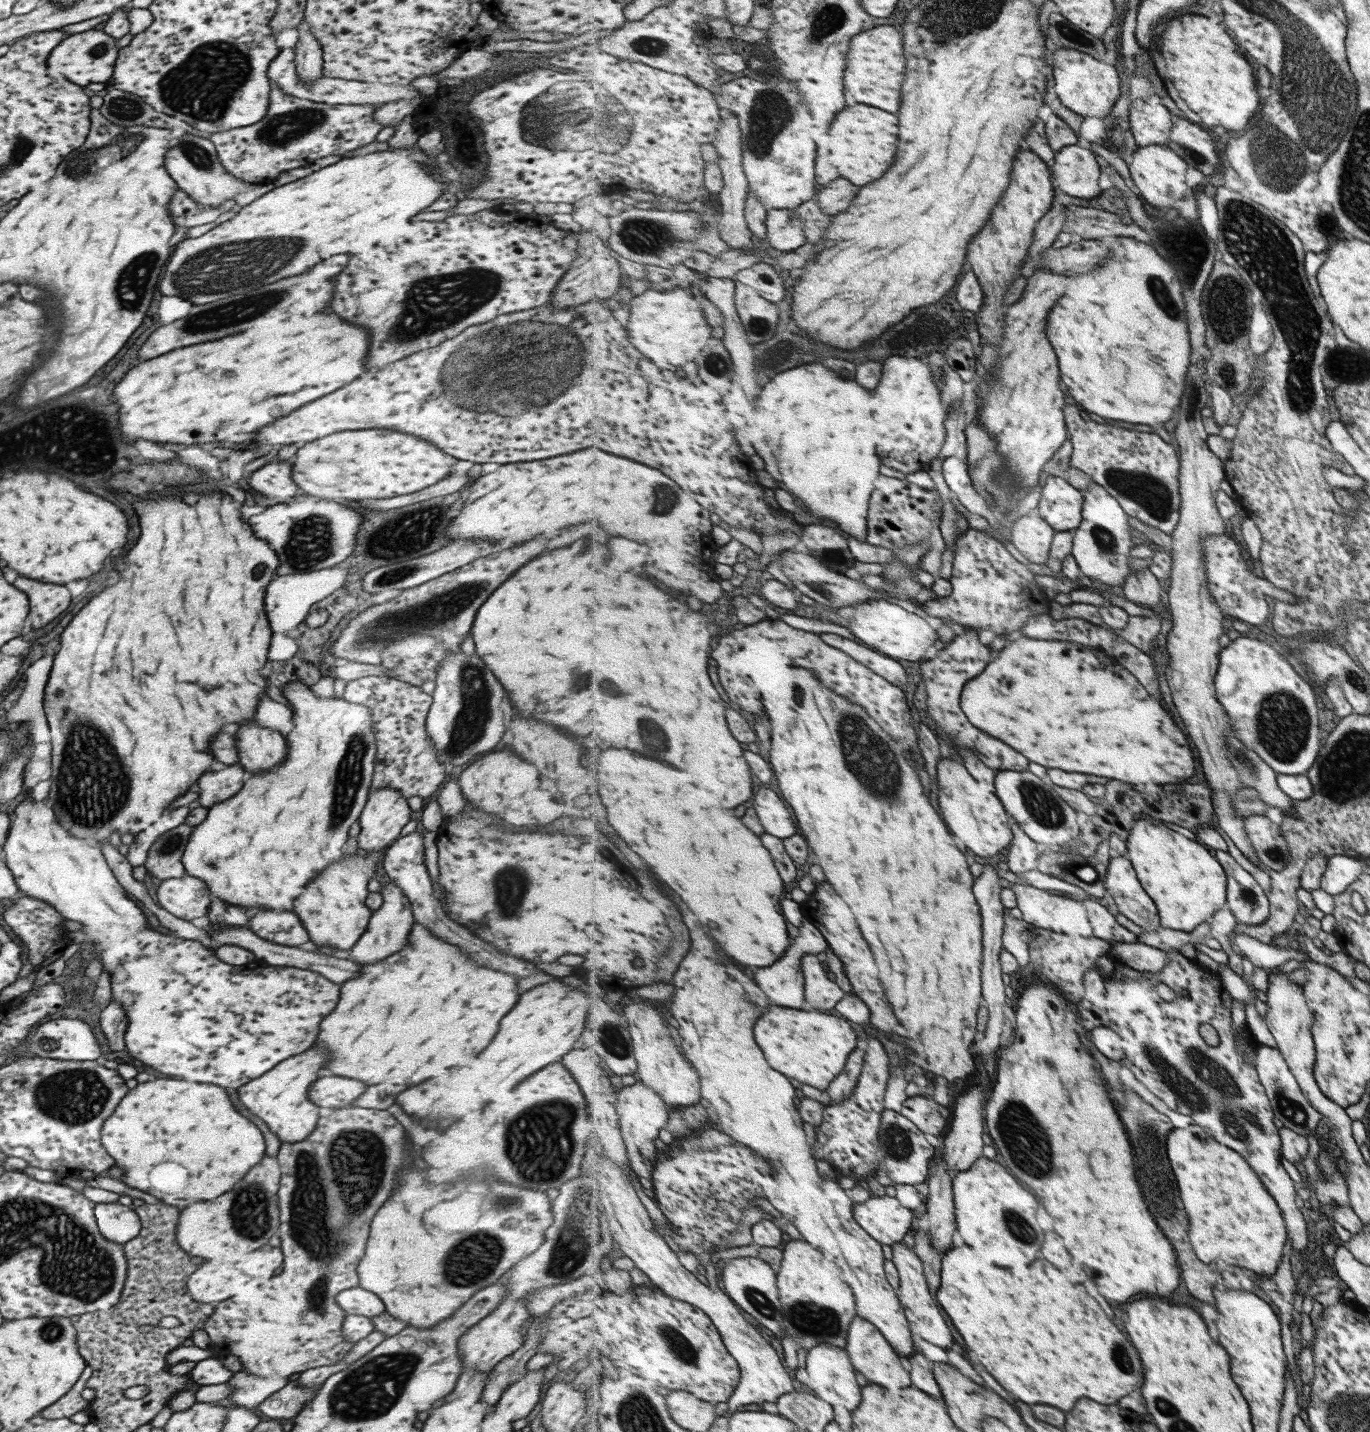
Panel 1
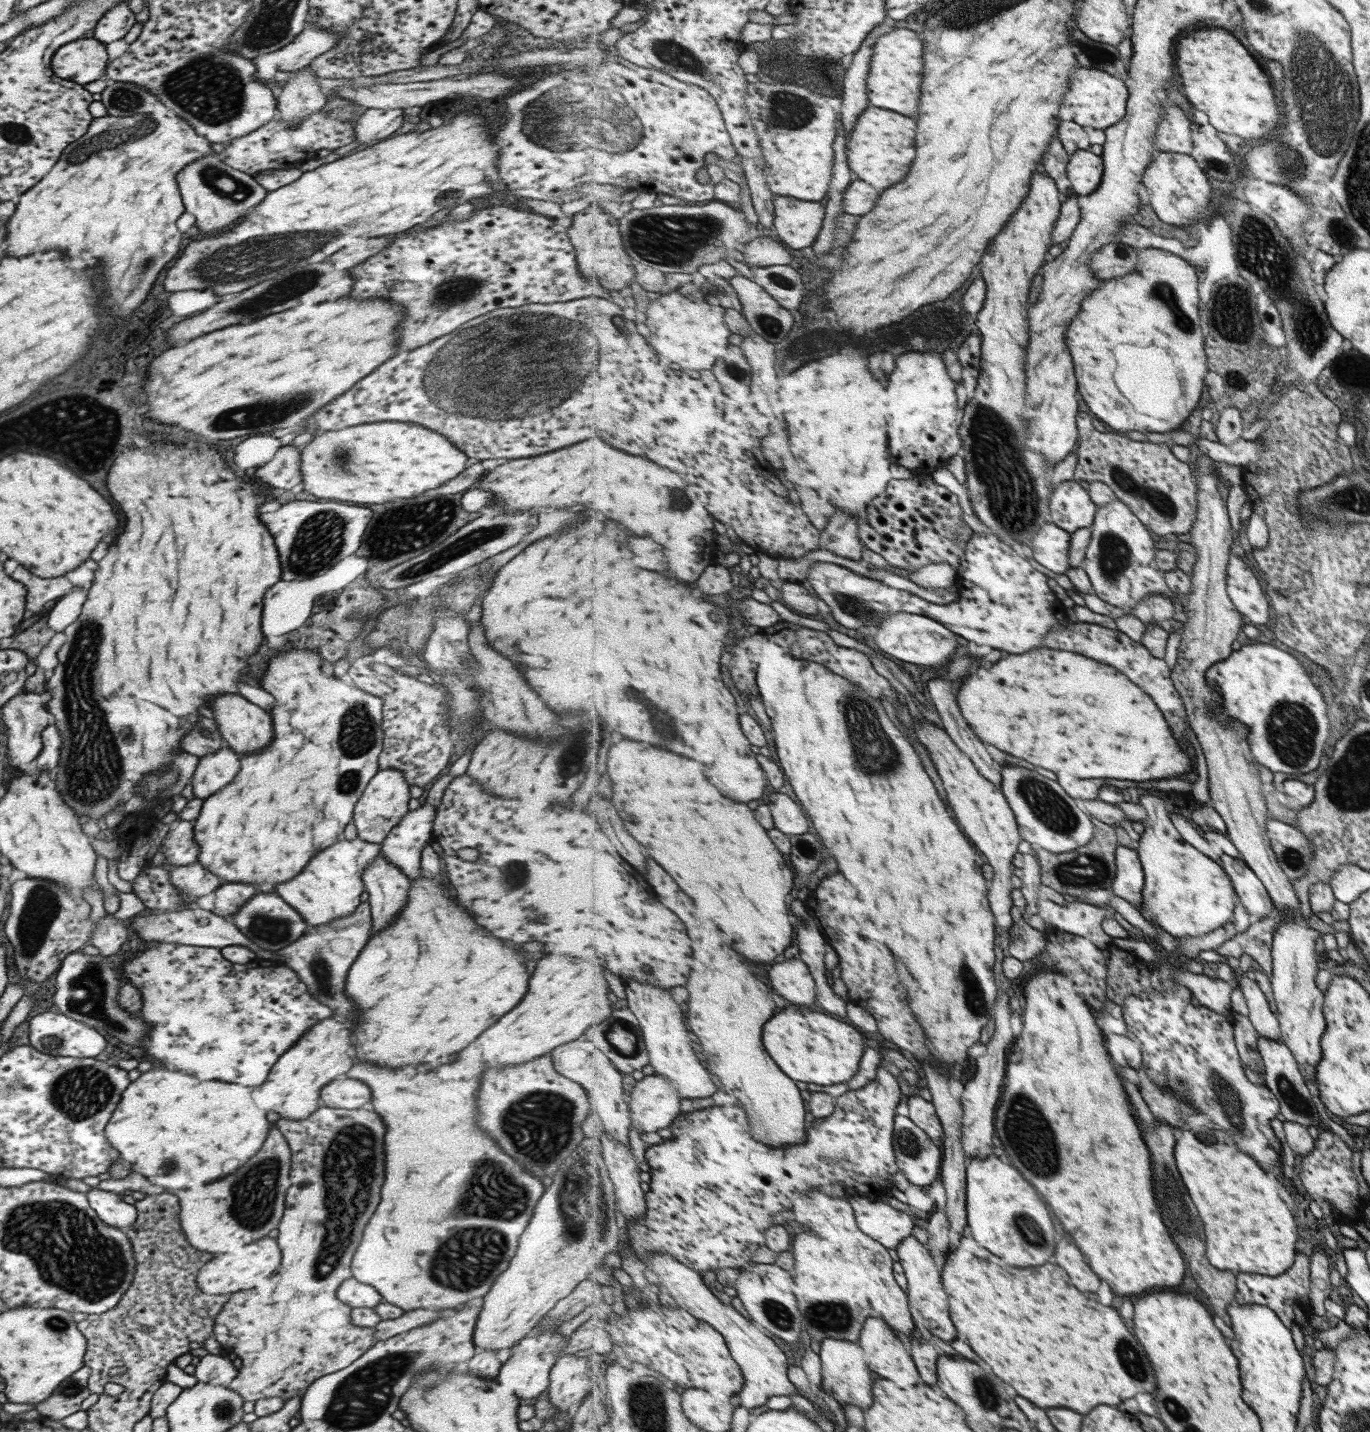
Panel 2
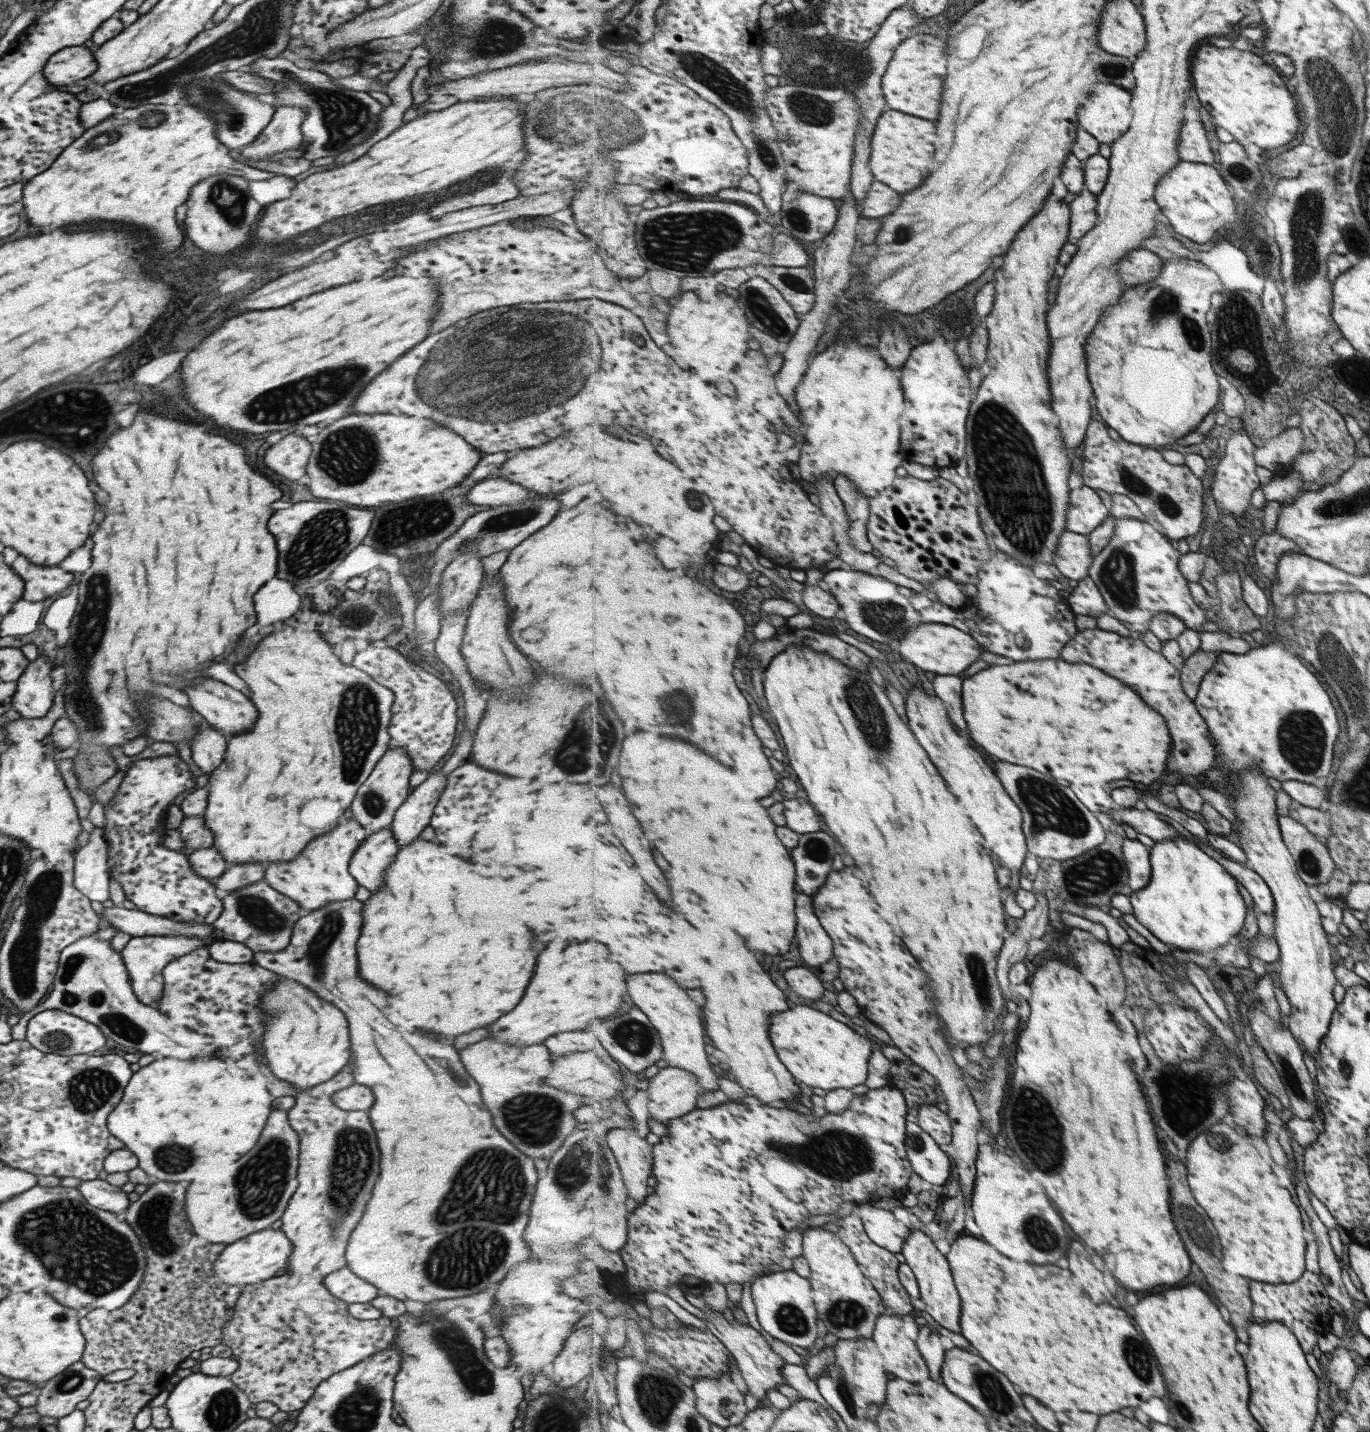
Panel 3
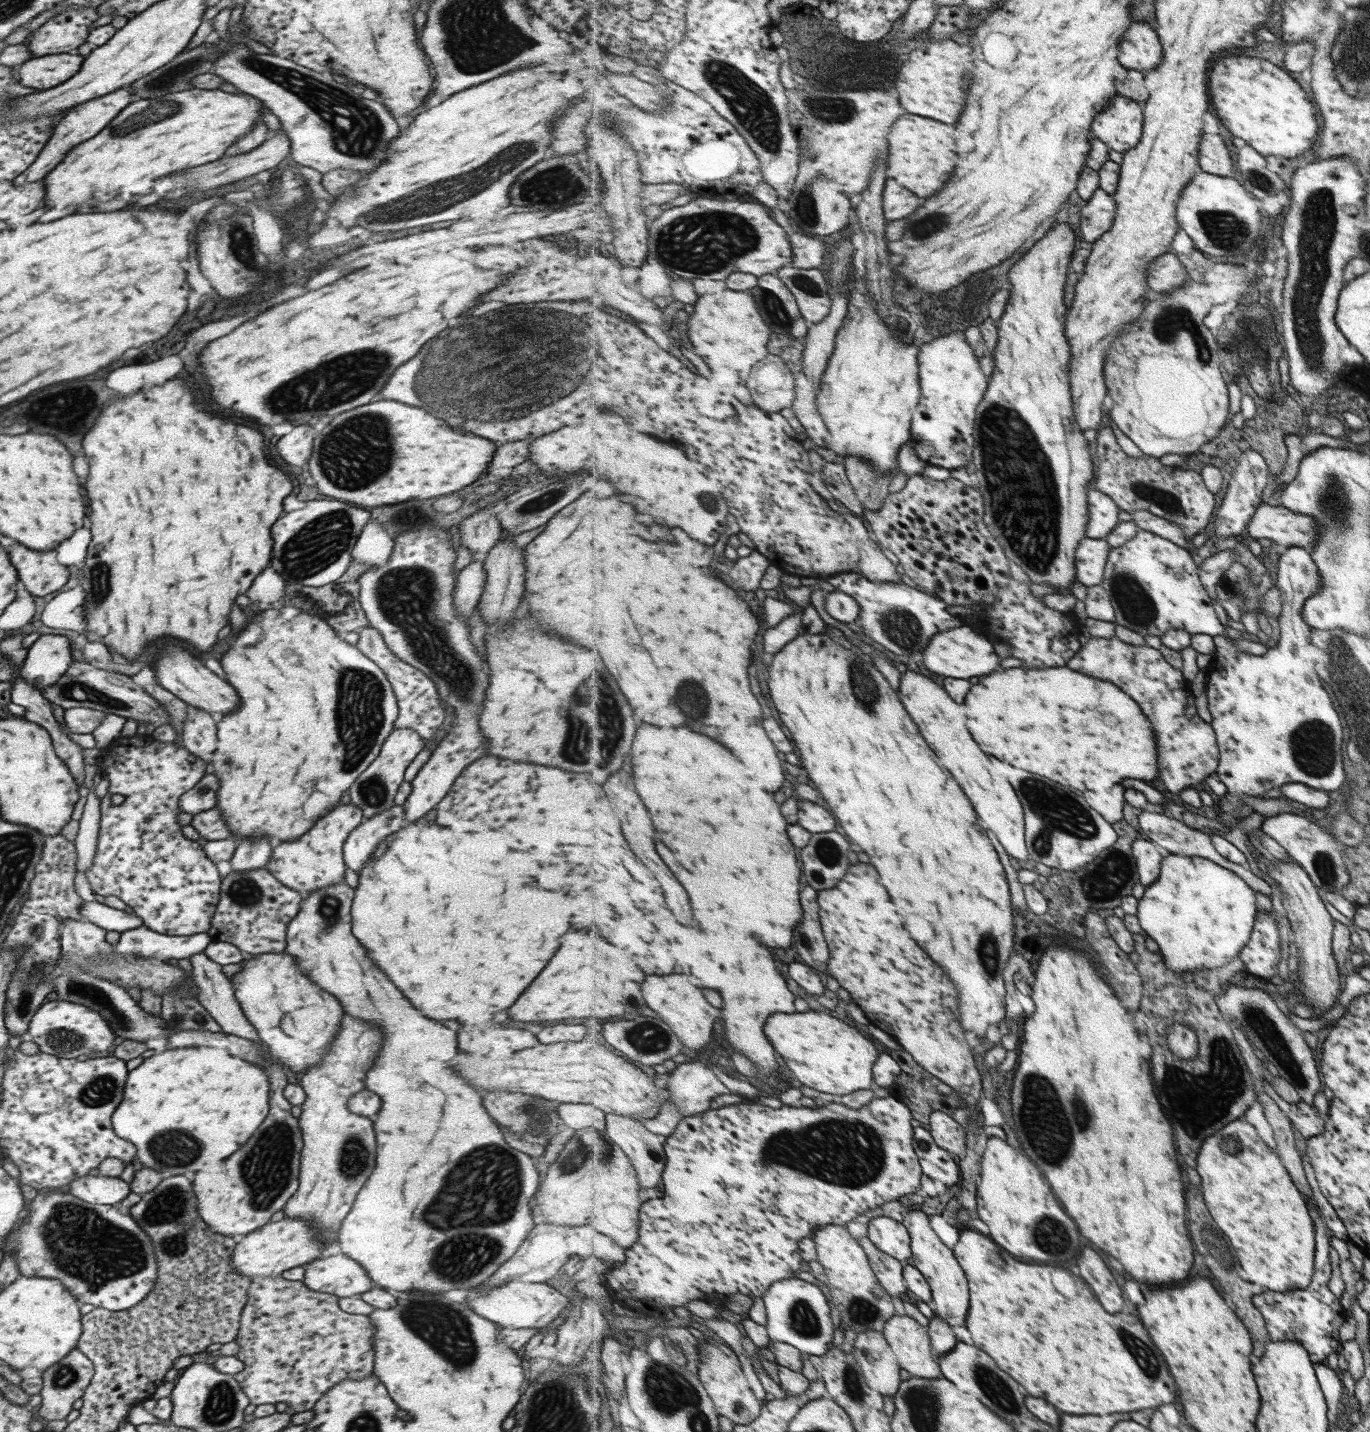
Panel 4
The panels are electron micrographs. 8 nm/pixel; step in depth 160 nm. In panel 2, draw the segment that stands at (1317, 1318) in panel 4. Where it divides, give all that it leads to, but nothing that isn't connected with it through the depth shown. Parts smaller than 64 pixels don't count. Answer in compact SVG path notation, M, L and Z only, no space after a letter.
M1297 1254L1296 1261L1293 1262L1289 1269L1281 1274L1280 1277L1269 1277L1266 1275L1239 1273L1238 1291L1236 1299L1240 1304L1257 1303L1261 1306L1269 1307L1269 1310L1276 1311L1280 1317L1280 1321L1285 1323L1290 1329L1294 1328L1293 1320L1293 1306L1294 1304L1306 1312L1311 1312L1308 1306L1308 1292L1309 1292L1309 1263L1310 1257L1305 1254Z

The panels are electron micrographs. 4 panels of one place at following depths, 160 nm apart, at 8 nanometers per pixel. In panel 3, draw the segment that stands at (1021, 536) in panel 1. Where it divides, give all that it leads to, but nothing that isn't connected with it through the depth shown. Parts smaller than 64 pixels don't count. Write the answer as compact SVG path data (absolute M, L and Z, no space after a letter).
M1065 531L1057 554L1054 564L1065 577L1079 581L1090 576L1095 556L1087 535Z

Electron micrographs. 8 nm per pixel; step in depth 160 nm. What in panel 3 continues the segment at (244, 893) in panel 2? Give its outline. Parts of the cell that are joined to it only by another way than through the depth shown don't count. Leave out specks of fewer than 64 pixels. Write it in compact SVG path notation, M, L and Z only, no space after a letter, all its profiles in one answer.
M233 864L227 867L219 877L213 880L215 884L215 894L222 898L232 890L239 888L241 885L251 884L261 880L264 875L265 865L261 864Z

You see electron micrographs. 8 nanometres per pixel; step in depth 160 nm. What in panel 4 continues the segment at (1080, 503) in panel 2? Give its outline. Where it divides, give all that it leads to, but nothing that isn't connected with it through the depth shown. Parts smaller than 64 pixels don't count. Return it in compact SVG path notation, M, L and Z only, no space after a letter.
M1097 488L1089 491L1089 512L1089 538L1107 539L1121 522L1120 506L1108 494Z

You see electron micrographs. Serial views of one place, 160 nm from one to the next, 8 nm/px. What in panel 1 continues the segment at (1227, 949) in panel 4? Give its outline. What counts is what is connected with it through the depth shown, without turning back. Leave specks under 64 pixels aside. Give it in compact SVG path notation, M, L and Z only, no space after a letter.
M1151 815L1141 816L1135 828L1137 830L1131 830L1127 840L1127 858L1137 871L1141 884L1156 902L1161 926L1193 932L1227 906L1228 875L1205 844L1182 836Z

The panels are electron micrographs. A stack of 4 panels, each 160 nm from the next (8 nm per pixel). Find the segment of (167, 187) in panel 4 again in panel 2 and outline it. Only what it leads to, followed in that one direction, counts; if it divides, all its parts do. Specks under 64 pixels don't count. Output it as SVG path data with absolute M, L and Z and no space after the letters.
M308 65L299 68L295 74L283 83L280 93L275 96L276 114L273 119L290 122L324 108L327 93L315 83L317 76Z

